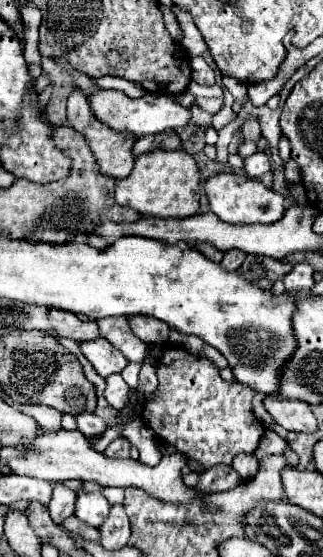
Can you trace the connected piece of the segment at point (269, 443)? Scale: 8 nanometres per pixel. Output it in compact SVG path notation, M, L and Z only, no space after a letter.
M264 431L262 441L256 449L256 457L264 459L264 455L280 455L284 453L284 449L286 449L286 441L280 435L276 435L274 431Z

